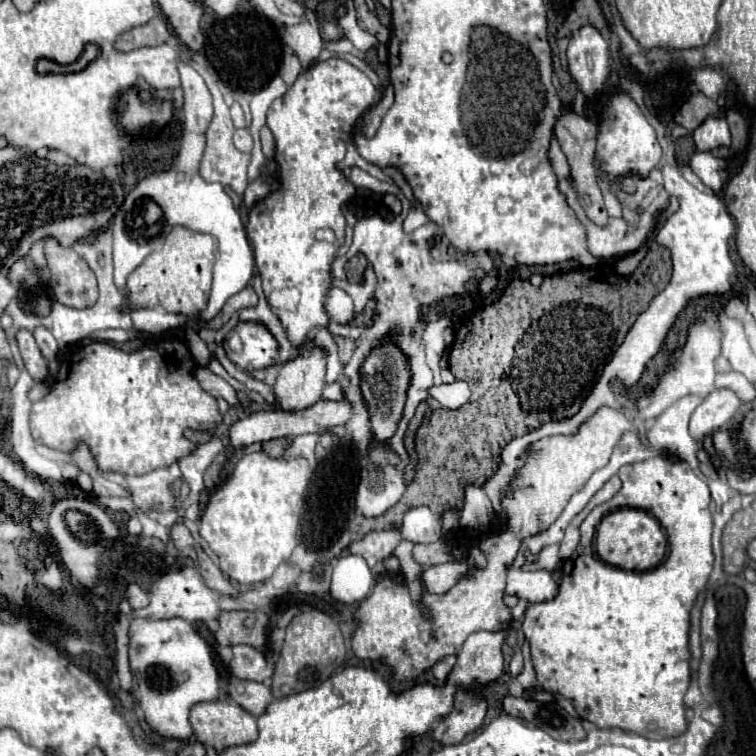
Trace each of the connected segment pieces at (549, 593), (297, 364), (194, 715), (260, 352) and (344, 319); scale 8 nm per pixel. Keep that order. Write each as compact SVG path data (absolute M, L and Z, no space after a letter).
M510 567L506 593L526 599L528 603L538 603L554 599L554 595L558 593L558 583L548 571L522 571Z
M306 343L300 355L280 367L274 383L280 409L304 409L322 397L326 385L326 359L328 353L324 347Z
M226 699L194 705L190 709L190 725L198 741L212 745L216 751L252 743L258 737L256 717Z
M238 323L236 333L242 339L242 353L226 353L234 365L252 371L270 367L278 359L278 345L262 325Z
M330 287L326 293L326 301L324 301L326 313L330 315L332 321L336 323L348 323L354 317L354 305L350 295L340 289L340 287Z

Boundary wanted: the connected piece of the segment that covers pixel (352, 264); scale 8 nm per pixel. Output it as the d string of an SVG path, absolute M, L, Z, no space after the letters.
M356 255L352 257L346 265L344 265L344 271L346 271L346 279L350 283L356 283L356 281L362 281L362 273L364 273L364 267L366 267L366 259L362 255Z

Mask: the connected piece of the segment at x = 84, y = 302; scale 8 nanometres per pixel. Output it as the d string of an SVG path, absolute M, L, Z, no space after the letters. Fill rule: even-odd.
M54 237L44 241L44 251L56 301L76 309L92 307L98 299L98 285L88 263L74 249L60 247Z

